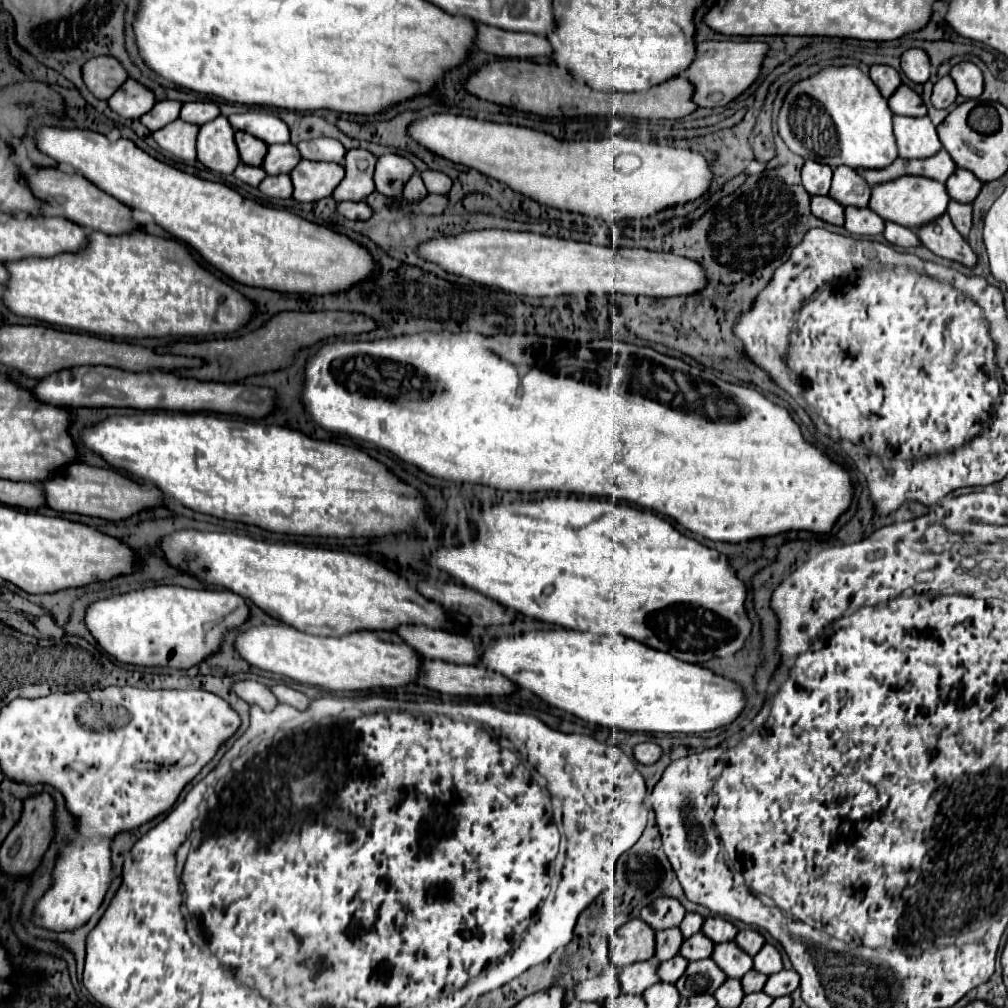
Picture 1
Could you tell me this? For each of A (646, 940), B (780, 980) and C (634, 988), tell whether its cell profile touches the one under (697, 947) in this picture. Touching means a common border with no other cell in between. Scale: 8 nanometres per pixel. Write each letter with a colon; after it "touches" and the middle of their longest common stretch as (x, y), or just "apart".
A: apart
B: apart
C: apart

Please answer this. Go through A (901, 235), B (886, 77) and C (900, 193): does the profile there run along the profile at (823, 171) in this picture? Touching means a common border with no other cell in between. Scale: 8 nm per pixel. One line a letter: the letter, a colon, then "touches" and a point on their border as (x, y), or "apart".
A: apart
B: apart
C: apart

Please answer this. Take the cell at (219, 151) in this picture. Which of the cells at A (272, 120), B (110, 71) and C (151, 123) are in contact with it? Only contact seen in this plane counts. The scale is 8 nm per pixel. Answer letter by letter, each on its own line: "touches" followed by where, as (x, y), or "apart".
A: touches (230, 124)
B: apart
C: apart

